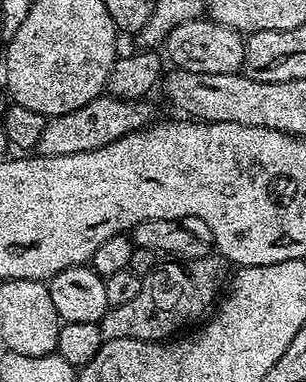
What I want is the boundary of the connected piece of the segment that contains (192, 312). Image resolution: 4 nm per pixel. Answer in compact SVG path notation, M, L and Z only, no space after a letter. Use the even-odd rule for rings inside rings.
M217 253L198 259L162 262L153 268L150 275L142 278L139 294L128 305L110 307L105 312L100 322L102 340L142 339L151 343L165 341L184 332L188 323L195 322L205 310L208 312L218 302L227 283L225 267L226 260Z

